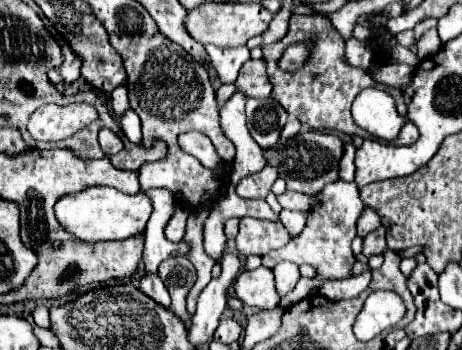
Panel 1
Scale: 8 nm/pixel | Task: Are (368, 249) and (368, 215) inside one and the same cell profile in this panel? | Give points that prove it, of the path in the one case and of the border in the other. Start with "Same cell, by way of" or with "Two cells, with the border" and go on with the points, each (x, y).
Two cells, with the border (363, 238), (366, 237), (368, 233), (371, 233), (372, 231), (375, 231), (376, 229), (379, 229), (382, 226)

